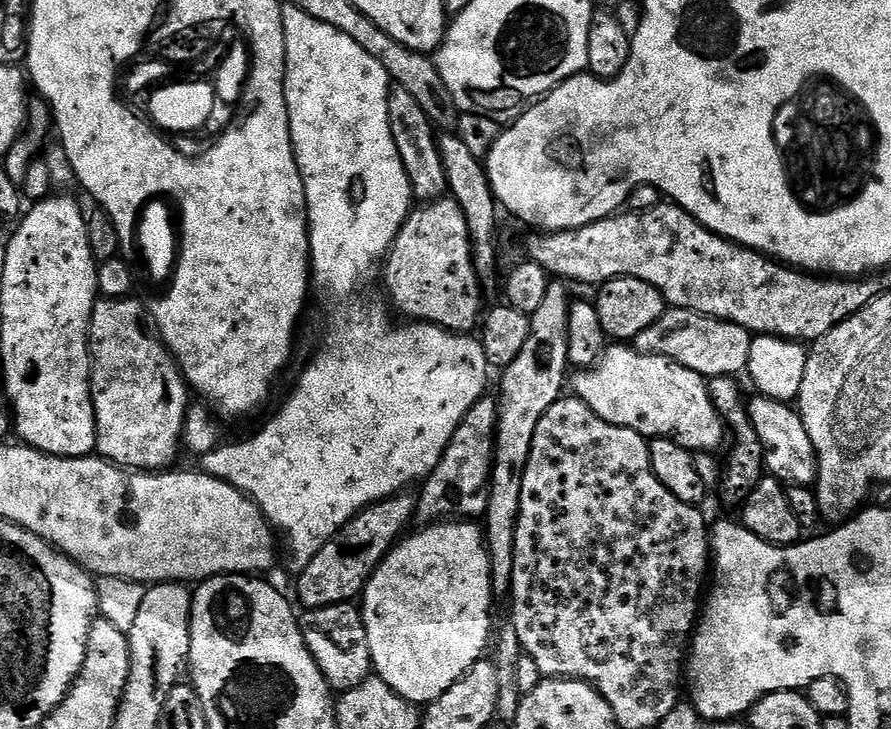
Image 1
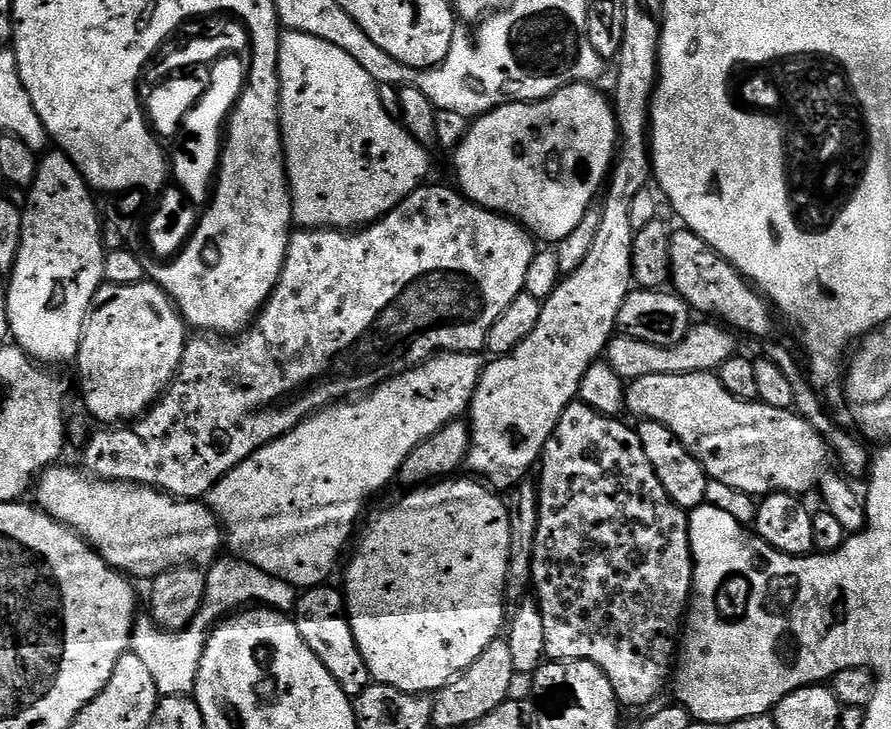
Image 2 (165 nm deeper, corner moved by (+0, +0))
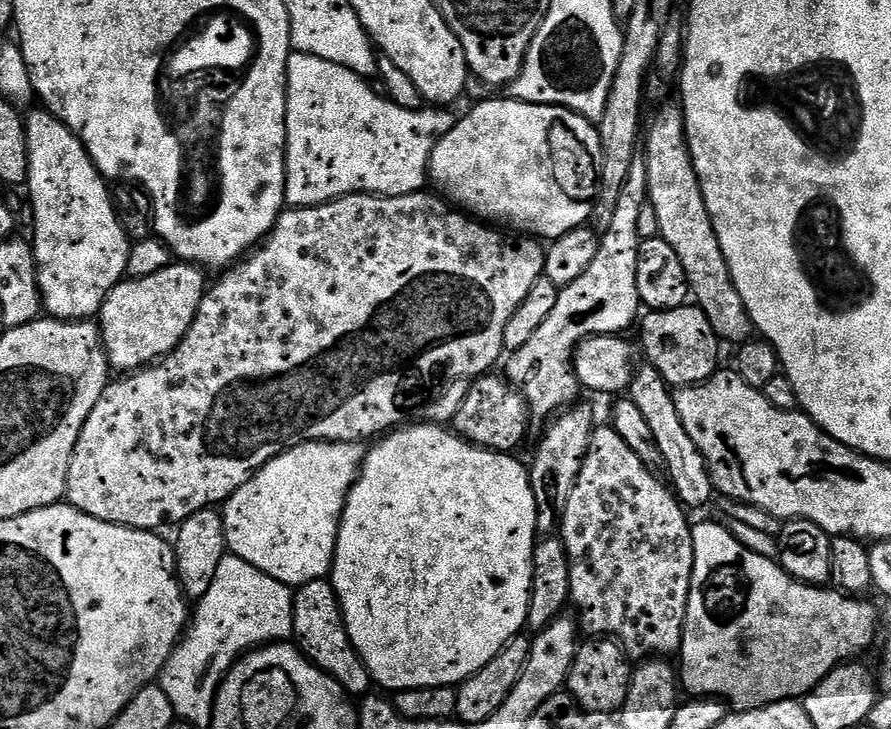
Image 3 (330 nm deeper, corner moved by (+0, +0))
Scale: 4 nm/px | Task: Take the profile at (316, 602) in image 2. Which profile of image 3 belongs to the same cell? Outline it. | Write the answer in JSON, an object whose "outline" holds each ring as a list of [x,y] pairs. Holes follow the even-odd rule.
{"outline":[[[322,579],[315,580],[309,584],[303,584],[301,588],[295,589],[292,601],[294,602],[294,626],[292,627],[292,634],[296,647],[304,653],[304,656],[311,664],[321,668],[326,675],[333,676],[344,687],[349,697],[357,698],[356,696],[360,695],[360,697],[363,697],[369,691],[367,688],[373,687],[374,681],[372,675],[368,672],[367,666],[360,660],[356,647],[350,642],[348,631],[344,625],[344,615],[340,609],[340,600],[336,597],[336,591],[332,583],[327,579]]]}

